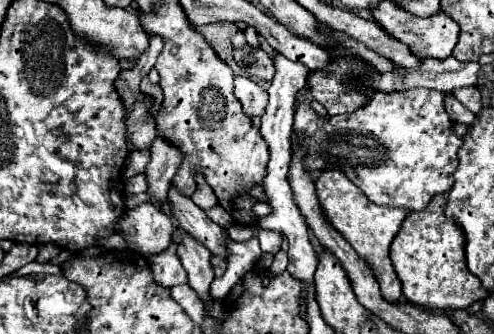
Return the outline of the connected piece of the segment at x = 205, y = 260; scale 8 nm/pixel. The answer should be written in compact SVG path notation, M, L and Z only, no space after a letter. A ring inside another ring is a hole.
M184 233L182 241L178 243L176 255L188 273L188 285L198 293L198 297L202 297L202 301L206 301L208 287L214 279L214 273L210 271L210 255L212 253L200 241L196 241L194 237Z

